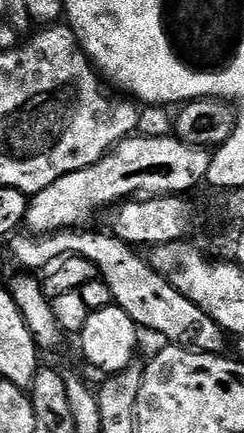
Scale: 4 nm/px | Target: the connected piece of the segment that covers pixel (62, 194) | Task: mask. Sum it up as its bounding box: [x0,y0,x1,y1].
[24,135,211,235]

